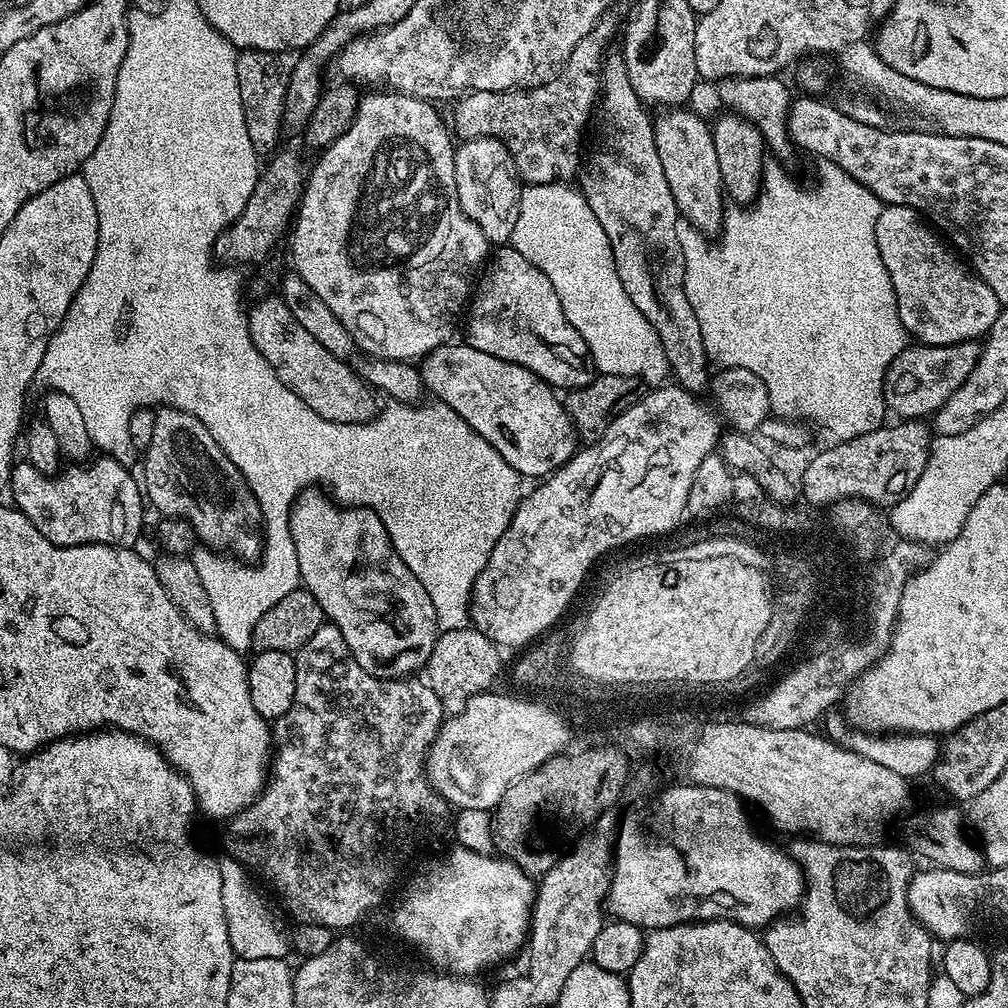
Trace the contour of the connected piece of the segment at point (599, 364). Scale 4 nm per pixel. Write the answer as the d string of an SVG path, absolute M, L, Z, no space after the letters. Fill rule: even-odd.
M568 182L524 184L520 189L518 222L514 222L510 244L518 250L518 254L522 254L522 258L526 258L526 262L538 266L538 270L550 278L550 286L554 286L554 294L558 294L558 302L562 302L566 318L586 342L597 373L639 376L645 385L659 385L665 379L662 358L654 356L654 340L646 340L650 334L642 328L646 323L644 316L630 310L608 312L604 306L580 306L572 302L572 288L576 286L572 284L572 236L578 234L578 226L594 226L594 210L590 210L579 187ZM638 324L644 334L638 334Z

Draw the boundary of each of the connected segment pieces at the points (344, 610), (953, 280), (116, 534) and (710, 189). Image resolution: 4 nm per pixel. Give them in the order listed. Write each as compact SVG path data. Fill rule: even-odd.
M313 486L299 492L292 504L290 534L294 538L294 550L298 550L298 570L303 587L318 598L318 606L330 623L342 630L342 638L346 638L354 662L383 680L408 678L419 673L416 671L427 665L428 656L436 645L438 629L434 602L430 602L426 586L410 574L406 562L402 562L394 550L382 518L378 518L371 508L341 506L319 487Z
M905 204L881 207L874 226L874 238L894 286L900 321L909 337L922 344L957 344L963 340L979 341L988 335L1002 302L994 290L990 290L990 286L986 286L986 282L982 282L925 223L920 213Z
M106 455L99 459L91 461L94 466L92 484L84 488L75 483L60 484L30 463L17 463L10 481L11 503L26 514L26 518L30 518L37 530L50 538L50 542L63 548L79 544L135 545L144 528L145 493L137 477L135 480L121 461Z
M672 106L661 111L664 113L655 117L652 126L654 144L658 146L658 158L662 158L662 170L681 217L700 232L716 234L724 223L726 211L722 170L718 170L718 154L714 151L709 121L704 121L698 113L687 112L688 110L684 106Z

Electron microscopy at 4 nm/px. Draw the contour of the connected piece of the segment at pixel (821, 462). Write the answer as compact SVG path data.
M920 418L901 419L899 422L892 423L896 424L888 422L852 440L833 443L833 448L818 453L808 465L805 463L802 468L804 477L798 480L803 499L805 496L810 503L821 504L821 506L838 502L839 499L865 500L877 506L891 506L906 498L910 490L914 490L914 482L918 482L918 478L922 476L922 470L926 470L934 443L934 433L931 427Z

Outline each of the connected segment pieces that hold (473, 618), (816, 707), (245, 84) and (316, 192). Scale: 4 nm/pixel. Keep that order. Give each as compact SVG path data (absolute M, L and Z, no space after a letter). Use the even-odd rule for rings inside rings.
M656 386L651 390L645 391L636 403L629 406L625 412L620 413L612 419L612 425L606 430L603 440L597 440L581 447L576 455L569 458L565 464L557 468L551 476L541 479L540 484L532 493L525 495L521 499L520 505L516 507L514 518L510 526L498 538L482 574L472 587L472 603L470 605L470 624L486 638L490 638L501 649L516 648L523 649L525 646L533 643L537 638L544 635L553 627L552 624L568 608L568 603L576 596L576 591L580 588L580 583L584 580L584 575L592 568L592 563L599 558L603 552L608 552L611 548L616 548L619 544L628 544L631 540L640 540L643 536L656 536L659 532L668 532L672 527L675 529L681 523L680 519L685 519L688 511L688 495L690 494L690 482L694 482L694 470L702 466L702 458L717 451L722 435L722 427L716 421L716 416L700 401L701 397L697 393L688 391L687 388L671 386Z
M812 660L804 663L795 675L780 676L776 681L777 684L765 694L761 700L756 700L752 704L752 708L748 708L742 712L743 719L759 724L761 728L777 728L778 730L790 730L791 728L804 728L811 722L815 716L823 717L829 711L828 700L832 700L832 696L836 696L836 692L841 695L844 693L840 690L840 684L828 684L828 680L832 680L832 676L828 676L828 668L832 668L832 660Z
M245 48L237 55L238 90L242 94L242 106L246 114L246 130L257 154L272 154L277 151L280 140L280 127L286 113L284 103L288 93L289 69L284 68L281 53Z
M391 90L369 92L372 92L369 96L361 95L360 106L356 109L356 117L353 118L352 125L319 153L320 161L317 162L316 169L313 172L311 169L307 173L304 195L300 197L299 205L294 213L294 227L290 232L290 240L292 236L291 267L304 279L306 286L310 286L310 290L314 290L314 294L318 294L318 298L322 298L322 302L326 302L326 306L334 310L338 322L342 322L342 326L346 326L346 330L352 335L353 345L359 351L361 348L365 357L412 362L417 358L427 356L438 346L449 343L453 339L452 331L456 328L456 319L459 316L461 319L473 295L474 277L481 265L485 263L490 252L490 245L486 234L482 234L482 230L465 214L460 205L456 189L456 148L454 143L452 144L454 136L446 120L446 125L444 125L444 120L436 109L439 107L433 101L420 100L416 96L406 95L405 92Z

